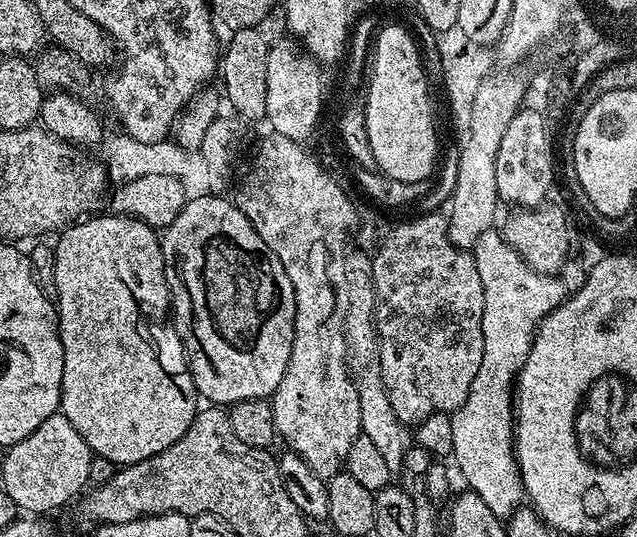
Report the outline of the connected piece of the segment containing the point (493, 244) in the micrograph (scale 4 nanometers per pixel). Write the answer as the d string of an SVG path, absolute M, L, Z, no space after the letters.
M492 227L485 231L485 235L481 235L481 239L477 239L473 256L477 263L477 275L481 275L481 291L485 291L485 307L481 315L483 354L481 367L477 367L477 375L473 379L473 387L469 387L465 403L461 403L461 407L450 414L453 427L452 454L456 467L468 484L468 490L483 499L499 520L506 521L515 513L524 496L523 480L520 479L519 467L515 462L513 390L540 323L563 304L569 294L559 275L543 274L531 267L506 241L498 228Z

